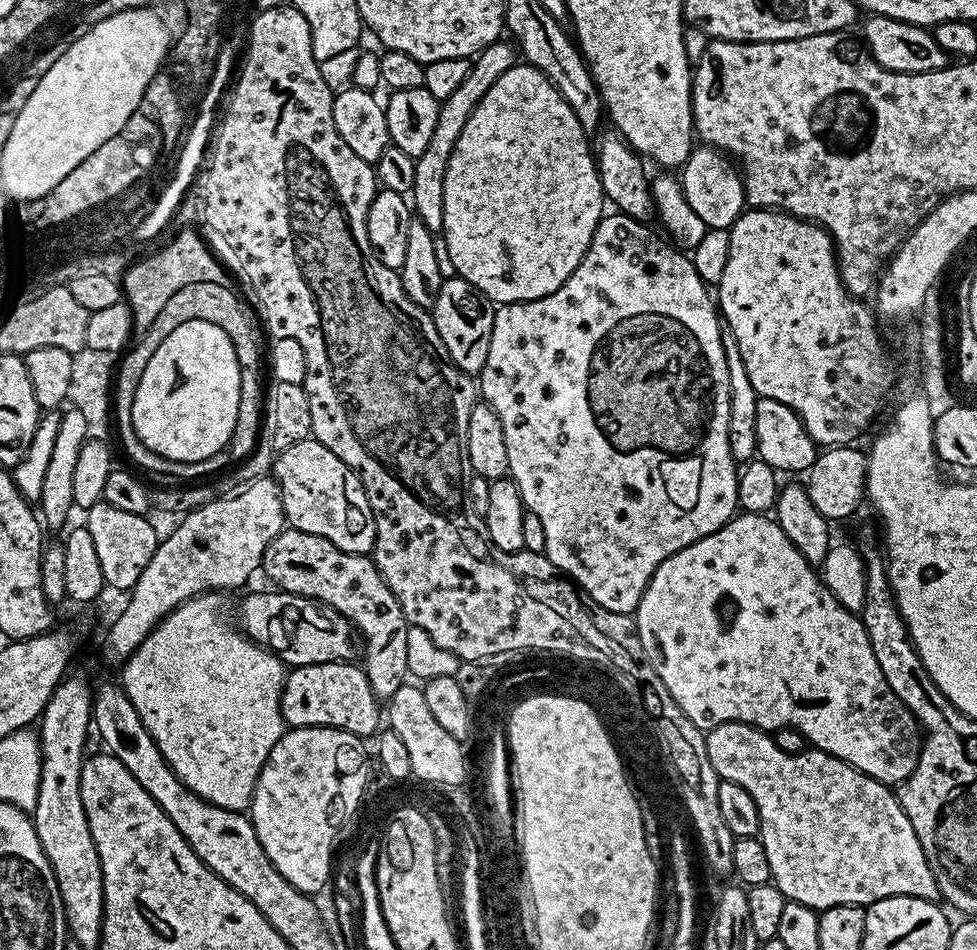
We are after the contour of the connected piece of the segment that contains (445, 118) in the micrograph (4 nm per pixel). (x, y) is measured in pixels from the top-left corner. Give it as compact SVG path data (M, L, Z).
M508 38L495 40L493 44L476 53L474 59L469 63L466 78L462 78L462 83L458 85L458 90L454 90L454 94L450 94L450 98L440 101L438 122L434 126L434 135L430 137L430 143L426 145L426 150L422 150L422 154L415 157L414 184L410 193L410 204L414 209L415 215L434 234L443 233L444 230L446 166L450 166L450 154L454 154L454 146L458 142L458 134L462 134L462 130L466 127L466 122L469 120L474 106L478 106L478 102L482 102L482 98L486 95L486 90L490 90L490 86L494 86L494 82L498 82L498 78L502 78L502 74L506 74L506 70L510 70L517 62L518 49L515 43Z

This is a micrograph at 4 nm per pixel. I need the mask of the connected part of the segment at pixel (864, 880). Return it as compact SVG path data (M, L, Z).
M716 722L713 725L713 728L710 730L708 728L706 732L706 754L709 755L710 762L721 780L729 780L742 786L742 790L746 790L746 794L754 798L754 806L758 806L760 819L759 838L762 846L766 846L766 859L770 861L772 883L778 886L778 890L782 890L785 901L802 902L802 906L823 910L839 904L867 906L891 896L913 896L930 901L937 899L936 876L930 870L930 862L926 862L926 854L918 842L918 834L914 834L914 826L910 826L910 818L906 818L906 814L900 809L900 801L889 785L881 784L880 781L870 778L866 773L860 772L854 766L842 762L837 756L832 756L828 752L805 750L800 753L787 753L786 750L779 748L775 739L767 731L753 728L751 724Z

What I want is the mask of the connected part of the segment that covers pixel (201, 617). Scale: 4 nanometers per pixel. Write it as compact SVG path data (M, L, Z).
M216 594L199 595L195 599L190 599L180 605L180 607L174 608L172 612L169 612L156 625L153 631L149 633L148 637L137 646L136 652L128 660L124 661L122 665L122 671L124 671L122 687L128 693L130 702L134 702L142 722L146 726L146 730L150 730L158 750L162 750L168 765L176 771L177 778L191 792L198 794L204 800L210 801L214 806L222 806L231 812L244 812L252 803L252 795L256 789L256 783L265 762L268 761L270 750L274 750L278 738L282 738L286 731L284 715L280 709L280 695L284 689L286 666L273 652L269 652L266 648L261 648L253 640L249 640L243 632L237 630L233 625L232 629L224 621L224 616L220 613L220 598Z

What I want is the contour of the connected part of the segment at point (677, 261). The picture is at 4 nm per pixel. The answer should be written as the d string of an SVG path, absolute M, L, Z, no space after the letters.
M623 214L613 215L600 217L579 266L554 294L497 307L494 334L490 334L490 354L486 354L486 366L478 373L478 392L483 403L498 414L498 422L502 422L508 476L518 486L525 509L538 514L538 522L542 522L542 531L546 534L544 555L558 566L561 574L575 582L581 592L590 594L598 606L611 612L632 614L641 607L652 575L666 558L714 534L737 515L739 482L738 464L730 454L730 374L726 370L717 301L713 293L712 296L708 293L711 292L709 285L681 249L669 243L659 231L651 232L647 223Z

